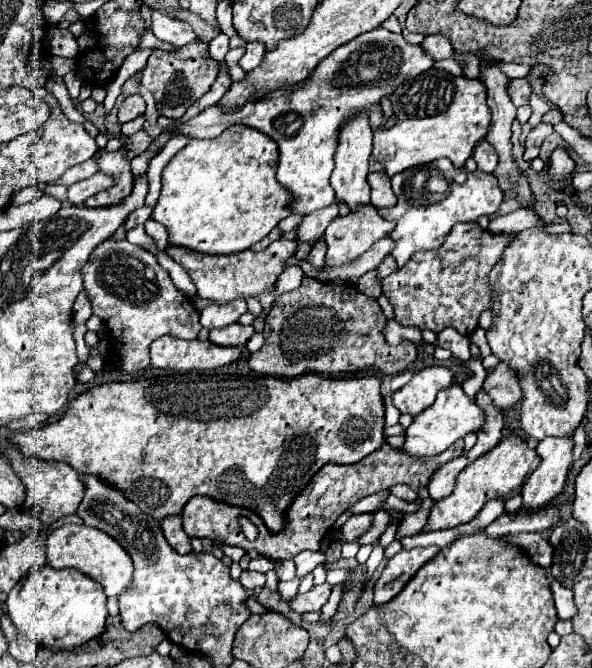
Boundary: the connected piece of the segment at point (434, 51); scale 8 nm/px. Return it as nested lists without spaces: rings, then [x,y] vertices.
[[[429,35],[427,37],[427,43],[423,43],[425,51],[435,57],[435,61],[441,61],[441,59],[451,59],[451,61],[457,61],[455,59],[455,51],[453,51],[453,45],[449,43],[447,37],[443,35]]]

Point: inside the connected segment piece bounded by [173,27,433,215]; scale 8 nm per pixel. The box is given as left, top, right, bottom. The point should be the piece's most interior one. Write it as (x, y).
(304, 124)

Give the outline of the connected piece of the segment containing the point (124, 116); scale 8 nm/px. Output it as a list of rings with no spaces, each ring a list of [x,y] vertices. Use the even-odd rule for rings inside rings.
[[[131,95],[131,97],[127,97],[119,105],[117,117],[119,117],[119,123],[127,123],[127,121],[137,119],[143,113],[145,113],[145,101],[143,101],[143,97],[141,95]]]

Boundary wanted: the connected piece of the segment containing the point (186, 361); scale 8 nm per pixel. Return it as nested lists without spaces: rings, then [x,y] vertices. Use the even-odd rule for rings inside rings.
[[[163,335],[151,343],[151,365],[178,373],[210,372],[239,359],[239,347],[221,347],[211,341],[185,341]]]

